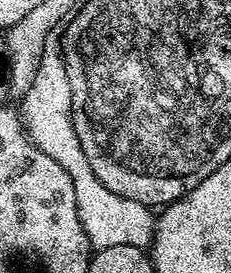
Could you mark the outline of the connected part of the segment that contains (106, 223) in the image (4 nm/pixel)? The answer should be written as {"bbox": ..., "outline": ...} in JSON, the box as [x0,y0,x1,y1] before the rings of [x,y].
{"bbox":[21,40,157,250],"outline":[[[52,40],[45,44],[37,76],[33,76],[29,92],[22,96],[21,113],[27,135],[33,144],[37,144],[45,156],[53,156],[53,160],[57,160],[57,164],[69,172],[69,180],[73,180],[73,192],[77,192],[77,212],[92,247],[95,250],[113,248],[113,244],[150,247],[155,241],[157,227],[152,207],[137,200],[125,200],[125,196],[117,196],[117,192],[109,192],[109,188],[105,188],[105,184],[93,176],[93,168],[89,168],[89,160],[85,157],[81,140],[77,140],[77,132],[73,128],[69,76],[65,76],[63,48],[58,41]]]}

